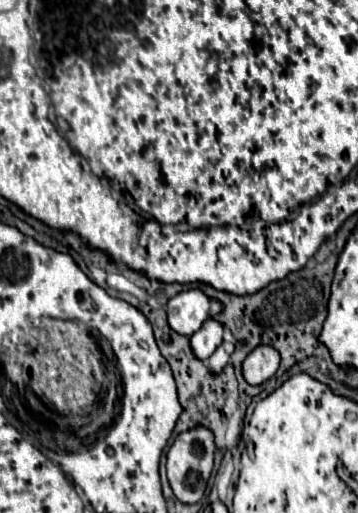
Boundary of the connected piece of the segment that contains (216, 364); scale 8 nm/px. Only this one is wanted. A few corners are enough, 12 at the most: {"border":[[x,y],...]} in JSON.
{"border":[[225,340],[207,360],[211,374],[221,374],[233,354],[233,342]]}

